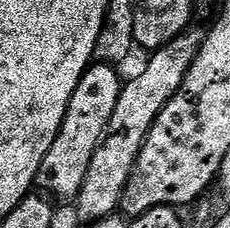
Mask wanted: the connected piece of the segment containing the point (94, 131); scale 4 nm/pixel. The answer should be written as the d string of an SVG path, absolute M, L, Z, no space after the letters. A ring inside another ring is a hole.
M92 64L80 76L80 84L76 84L76 92L72 92L72 100L68 100L68 112L60 124L60 132L56 140L52 140L52 148L44 156L40 164L40 172L36 183L37 189L43 195L57 200L59 203L77 199L80 188L84 188L84 176L88 176L88 167L92 164L92 155L95 154L104 132L108 128L108 120L112 120L112 112L116 108L116 100L120 100L120 92L124 85L124 78L117 74L115 67L110 64Z

